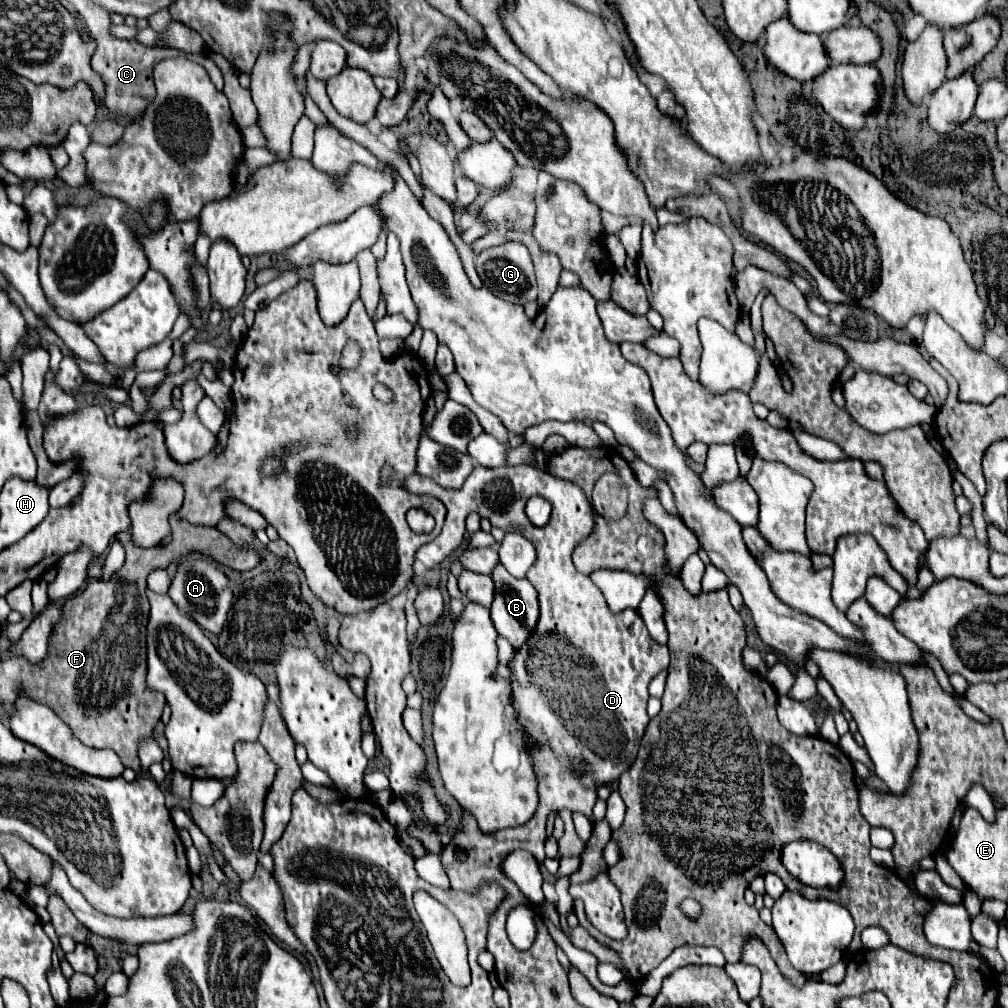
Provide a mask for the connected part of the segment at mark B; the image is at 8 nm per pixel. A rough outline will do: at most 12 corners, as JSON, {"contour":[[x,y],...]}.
{"contour":[[493,570],[491,620],[499,636],[519,648],[539,618],[537,590]]}

